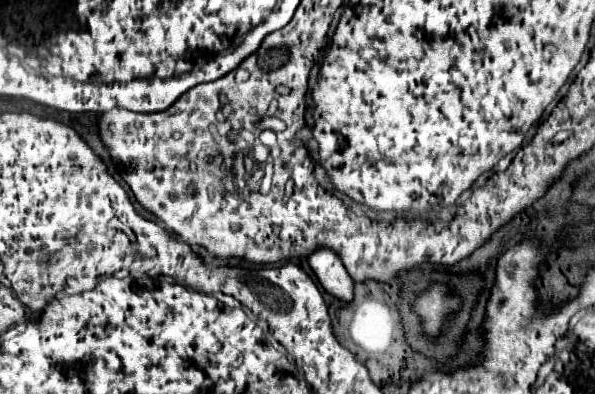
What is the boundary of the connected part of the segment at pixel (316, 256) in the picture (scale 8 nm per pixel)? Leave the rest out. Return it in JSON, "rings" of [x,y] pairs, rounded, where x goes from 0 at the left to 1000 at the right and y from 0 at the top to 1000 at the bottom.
{"rings":[[[534,627],[521,642],[518,668],[531,693],[538,723],[575,764],[592,764],[592,703],[578,683],[568,642],[551,627]]]}

